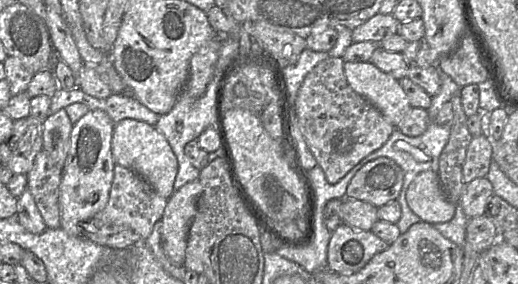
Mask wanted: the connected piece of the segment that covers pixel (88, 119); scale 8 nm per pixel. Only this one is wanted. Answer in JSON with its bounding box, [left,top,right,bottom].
[59,109,115,236]

